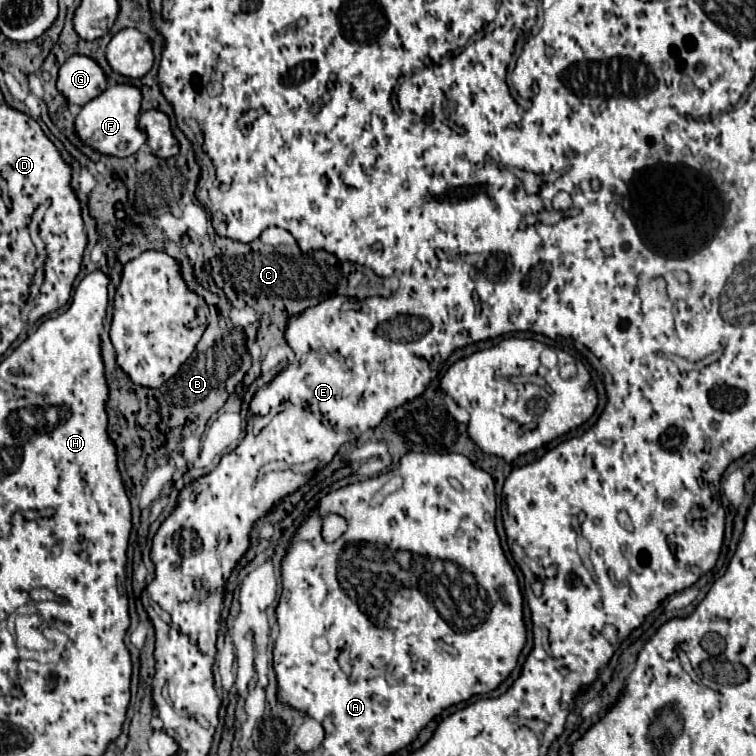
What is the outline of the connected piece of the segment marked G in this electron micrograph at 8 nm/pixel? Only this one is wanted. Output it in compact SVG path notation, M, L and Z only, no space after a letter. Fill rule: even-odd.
M73 55L59 67L57 91L67 99L69 107L81 107L107 89L103 69L85 55Z

